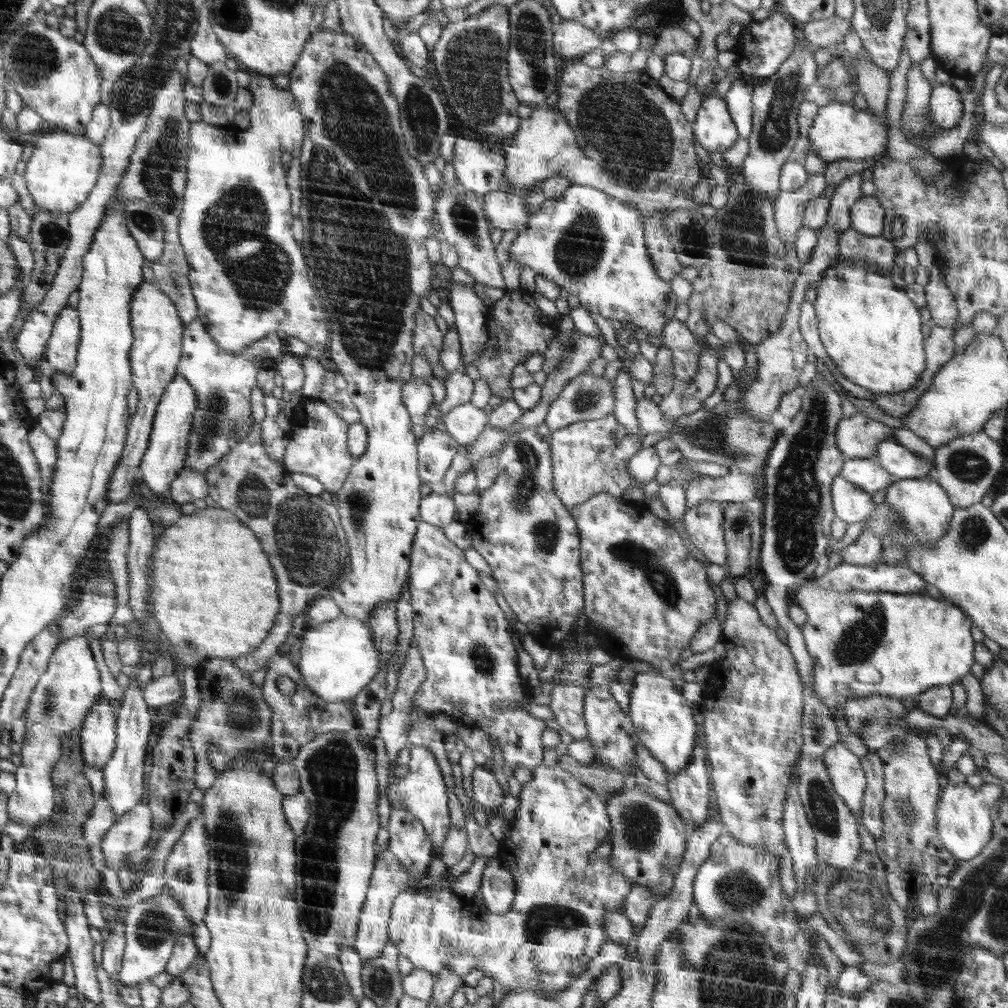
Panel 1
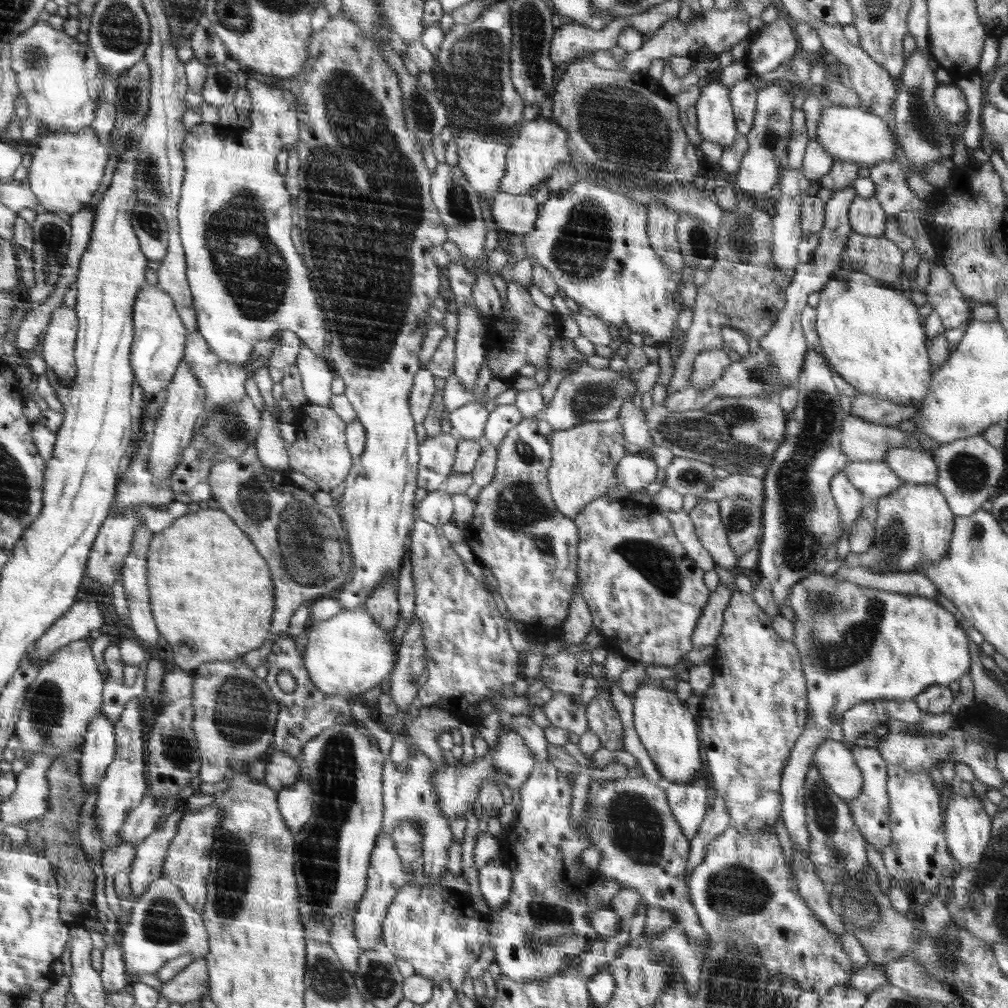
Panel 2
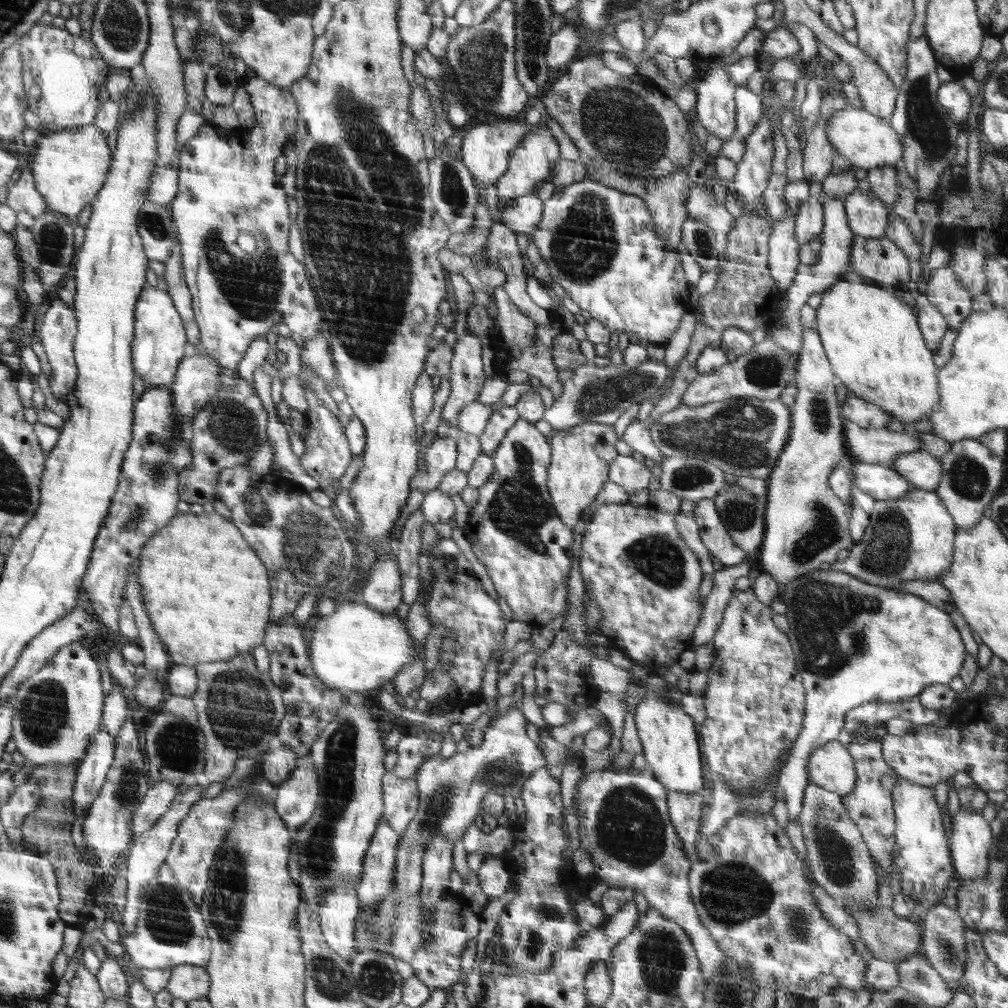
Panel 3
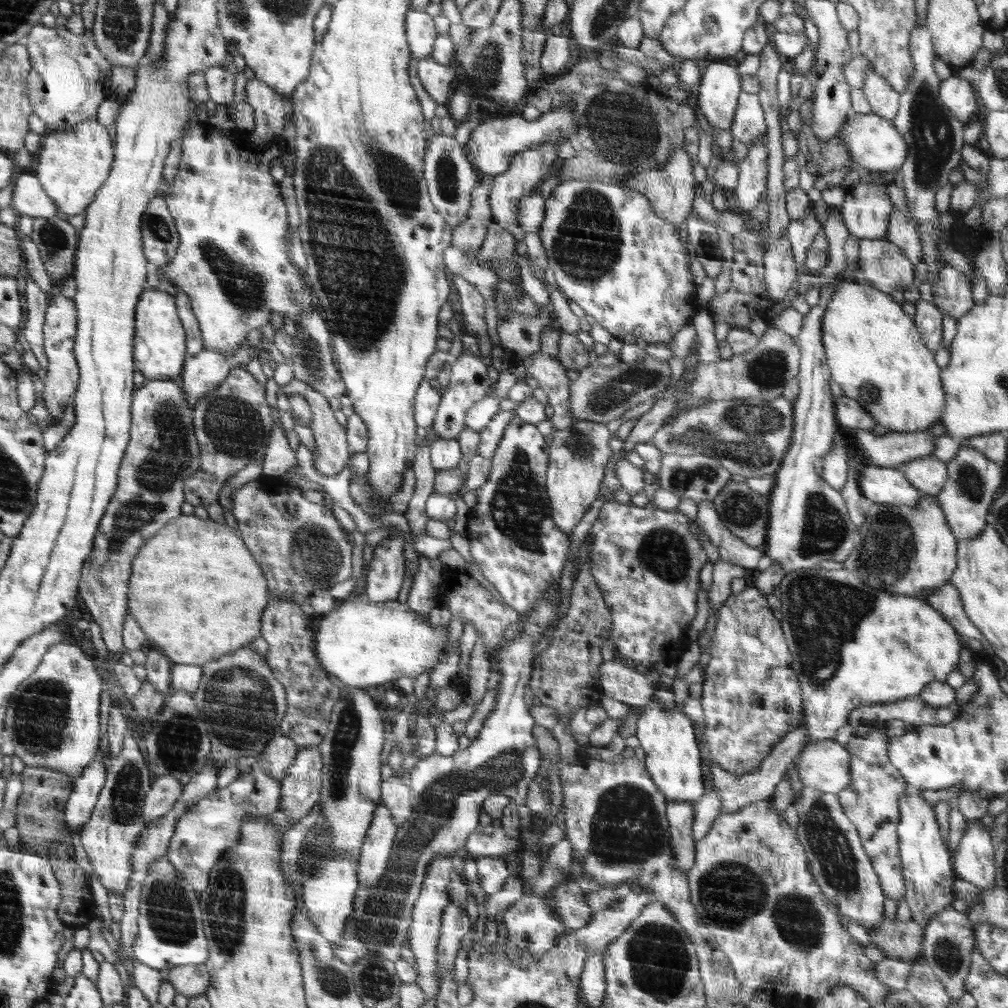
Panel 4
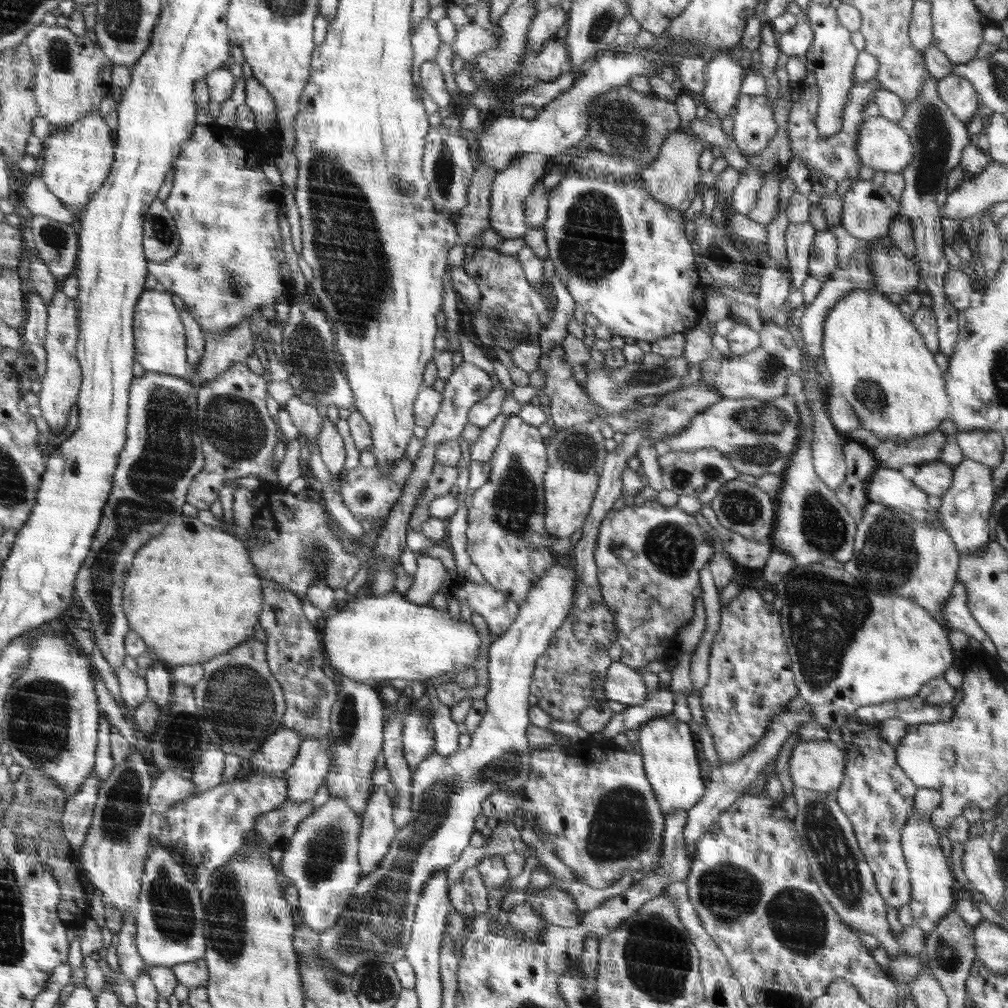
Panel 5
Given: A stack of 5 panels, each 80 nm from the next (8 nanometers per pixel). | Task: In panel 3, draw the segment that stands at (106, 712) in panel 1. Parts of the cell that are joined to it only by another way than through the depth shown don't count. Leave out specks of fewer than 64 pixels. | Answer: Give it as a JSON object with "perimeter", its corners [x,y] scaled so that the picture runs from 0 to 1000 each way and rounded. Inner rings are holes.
{"perimeter":[[[101,718],[96,728],[90,732],[84,754],[75,762],[75,777],[71,790],[75,813],[83,811],[91,796],[97,791],[109,764],[113,747],[114,732],[105,726]]]}

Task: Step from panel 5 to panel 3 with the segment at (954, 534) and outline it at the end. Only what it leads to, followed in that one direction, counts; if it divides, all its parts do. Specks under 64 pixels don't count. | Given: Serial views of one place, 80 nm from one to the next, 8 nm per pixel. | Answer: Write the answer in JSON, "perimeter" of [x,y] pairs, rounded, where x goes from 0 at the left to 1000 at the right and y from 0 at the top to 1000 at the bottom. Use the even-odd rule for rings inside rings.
{"perimeter":[[[968,436],[950,437],[942,441],[942,447],[933,454],[936,469],[928,487],[936,496],[947,524],[961,524],[973,516],[976,504],[987,493],[986,490],[992,484],[996,472],[996,459],[999,456],[987,452],[986,448],[978,445]]]}

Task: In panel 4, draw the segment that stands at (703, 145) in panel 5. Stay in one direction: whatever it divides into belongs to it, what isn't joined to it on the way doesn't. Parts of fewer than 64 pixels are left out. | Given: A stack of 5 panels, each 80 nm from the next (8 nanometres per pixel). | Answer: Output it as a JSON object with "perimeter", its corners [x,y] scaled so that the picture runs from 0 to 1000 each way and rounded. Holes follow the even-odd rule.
{"perimeter":[[[669,149],[669,153],[662,157],[662,162],[659,162],[654,168],[631,172],[623,178],[618,177],[614,182],[617,185],[621,184],[632,188],[635,192],[642,193],[652,213],[663,220],[669,221],[673,226],[688,211],[688,183],[690,183],[690,179],[687,175],[687,157],[681,149]]]}

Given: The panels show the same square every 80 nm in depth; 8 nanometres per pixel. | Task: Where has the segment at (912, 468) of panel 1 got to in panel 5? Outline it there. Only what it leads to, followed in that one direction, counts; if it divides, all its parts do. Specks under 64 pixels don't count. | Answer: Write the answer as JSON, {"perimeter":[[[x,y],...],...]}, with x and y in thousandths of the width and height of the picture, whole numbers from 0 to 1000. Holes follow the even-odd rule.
{"perimeter":[[[934,456],[911,461],[905,478],[912,482],[920,491],[934,492],[944,482],[945,463]]]}

